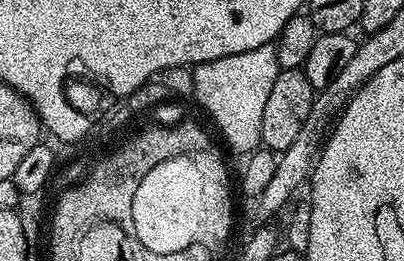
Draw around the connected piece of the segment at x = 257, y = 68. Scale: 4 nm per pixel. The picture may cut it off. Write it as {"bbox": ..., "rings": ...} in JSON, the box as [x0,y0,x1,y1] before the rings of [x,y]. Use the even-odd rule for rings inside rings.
{"bbox":[194,44,280,155],"rings":[[[274,44],[253,47],[253,51],[241,51],[237,55],[225,55],[225,59],[213,59],[194,66],[194,100],[211,116],[219,128],[223,141],[235,153],[250,155],[263,145],[261,118],[265,115],[265,102],[269,90],[280,73]]]}

